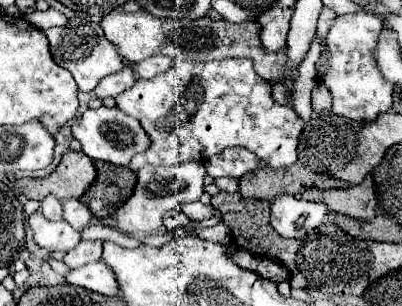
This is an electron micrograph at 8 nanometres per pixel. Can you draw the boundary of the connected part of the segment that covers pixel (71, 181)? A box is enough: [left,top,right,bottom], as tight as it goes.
[17,151,97,201]

